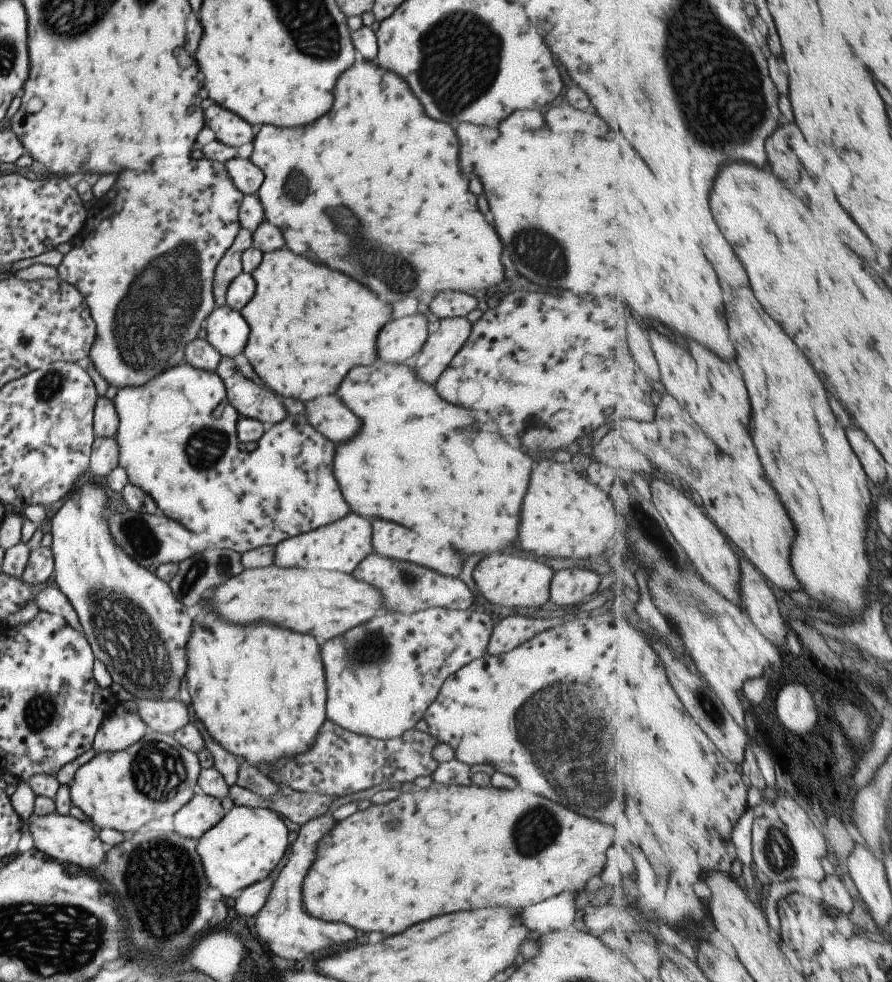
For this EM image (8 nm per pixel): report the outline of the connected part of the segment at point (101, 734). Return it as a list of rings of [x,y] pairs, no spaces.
[[[117,702],[113,710],[101,720],[101,724],[99,724],[97,732],[94,734],[92,749],[96,753],[118,751],[136,743],[137,740],[141,740],[146,732],[147,728],[137,713],[127,709],[121,702]]]

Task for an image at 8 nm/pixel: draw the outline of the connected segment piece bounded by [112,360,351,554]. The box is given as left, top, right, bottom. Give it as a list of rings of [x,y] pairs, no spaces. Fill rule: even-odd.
[[[183,360],[181,364],[163,369],[160,373],[153,376],[152,379],[146,380],[142,385],[125,385],[118,390],[112,401],[118,416],[118,425],[113,436],[118,446],[118,465],[126,472],[128,482],[140,488],[145,494],[148,494],[153,499],[159,513],[175,522],[180,522],[191,533],[197,535],[203,543],[206,543],[207,547],[231,549],[242,554],[257,548],[257,546],[275,546],[282,540],[339,520],[351,511],[349,505],[343,501],[337,481],[332,475],[334,444],[320,432],[311,428],[306,421],[305,415],[301,416],[301,413],[298,415],[287,415],[276,425],[267,427],[261,438],[256,442],[256,448],[253,451],[239,451],[237,449],[236,419],[239,416],[232,407],[232,404],[229,404],[229,401],[226,399],[223,383],[216,372],[196,369]]]

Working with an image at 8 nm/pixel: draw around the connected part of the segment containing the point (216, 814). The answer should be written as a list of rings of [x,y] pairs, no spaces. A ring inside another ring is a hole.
[[[196,789],[194,795],[176,810],[172,819],[179,822],[182,837],[197,840],[223,818],[221,801]]]

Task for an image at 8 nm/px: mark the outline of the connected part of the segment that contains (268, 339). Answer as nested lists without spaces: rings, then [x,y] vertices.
[[[288,248],[265,251],[259,264],[250,272],[255,288],[252,299],[240,310],[250,331],[242,354],[265,388],[285,398],[317,398],[335,392],[343,376],[359,364],[373,364],[375,338],[379,330],[391,320],[391,306],[381,302],[377,294],[369,292],[357,280],[337,270],[317,270],[315,262],[305,254],[293,254]]]

